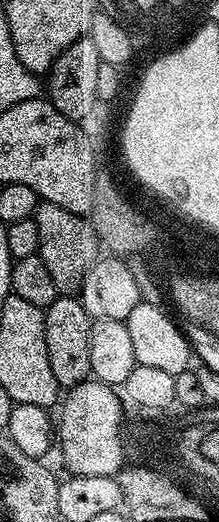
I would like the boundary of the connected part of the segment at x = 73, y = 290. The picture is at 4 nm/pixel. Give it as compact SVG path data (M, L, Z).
M41 202L34 218L40 238L38 254L54 281L54 289L60 295L75 296L86 281L86 273L90 273L97 259L101 258L102 244L99 236L85 216L70 213L70 209L62 209L53 203Z

